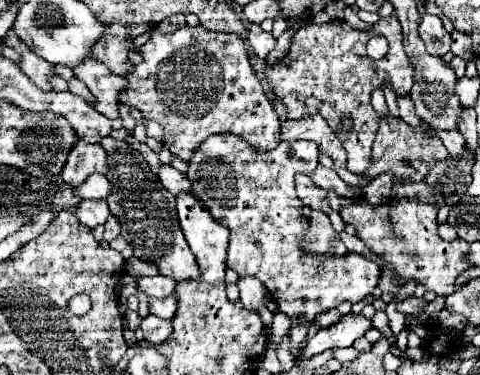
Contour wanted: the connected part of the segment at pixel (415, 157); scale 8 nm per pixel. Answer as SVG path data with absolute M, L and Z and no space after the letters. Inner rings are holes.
M386 115L386 117L380 117L380 129L376 133L376 141L374 141L374 147L372 147L372 161L376 161L378 167L368 167L364 175L374 179L376 175L390 169L390 171L394 171L396 179L420 181L420 179L424 179L428 175L428 171L436 163L446 161L446 157L448 157L448 151L442 145L442 141L438 139L436 133L432 133L432 135L424 133L418 127L410 127L400 117Z

